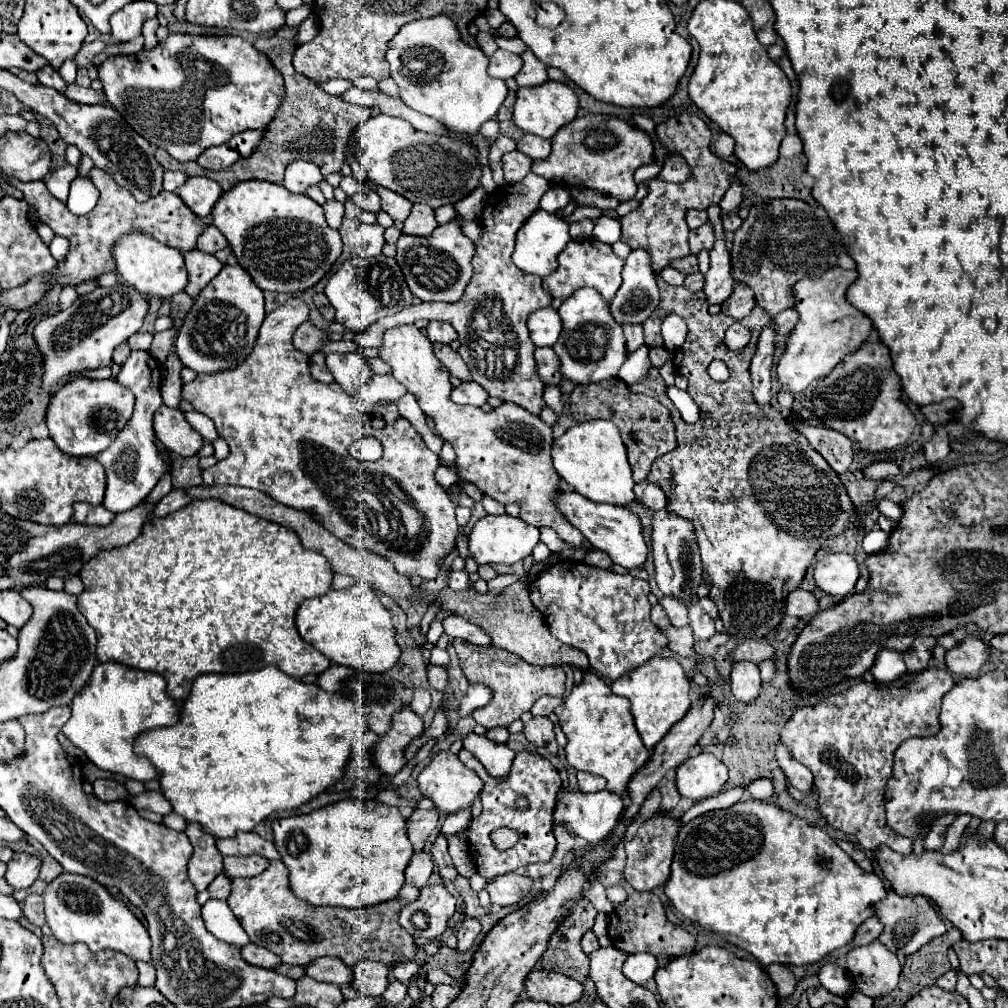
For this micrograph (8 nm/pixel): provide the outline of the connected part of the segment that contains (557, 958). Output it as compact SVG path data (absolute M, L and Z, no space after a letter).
M576 899L572 911L558 925L556 933L548 939L548 949L542 955L542 967L546 971L564 973L584 983L588 977L588 955L580 947L580 939L592 929L596 919L596 907L586 899Z

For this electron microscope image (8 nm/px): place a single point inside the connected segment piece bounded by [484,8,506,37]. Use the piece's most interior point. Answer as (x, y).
(495, 17)

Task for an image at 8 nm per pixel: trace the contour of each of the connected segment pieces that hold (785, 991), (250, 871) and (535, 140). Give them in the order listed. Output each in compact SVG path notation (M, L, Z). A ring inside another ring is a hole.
M768 965L766 971L768 971L770 979L774 981L780 997L788 997L788 995L794 993L794 989L796 989L796 977L792 975L792 971L786 965Z
M260 855L250 857L224 857L224 875L228 879L242 879L242 877L256 877L268 867L268 859Z
M528 133L528 135L524 135L524 137L518 141L518 149L520 149L522 153L526 153L528 157L532 157L534 161L536 161L536 159L546 159L546 157L550 155L550 141Z

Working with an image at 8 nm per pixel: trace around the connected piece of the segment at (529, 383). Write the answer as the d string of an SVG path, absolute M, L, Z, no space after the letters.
M530 173L518 185L508 185L504 189L498 189L488 199L486 209L480 217L484 233L482 233L482 239L476 241L476 255L472 259L474 277L472 277L470 285L466 287L464 297L460 301L410 305L402 313L376 321L366 333L358 333L354 337L354 343L360 349L378 347L384 331L390 327L410 325L416 319L446 321L458 331L458 339L462 343L458 353L466 361L466 365L472 373L472 379L476 383L480 383L490 397L518 403L520 407L528 409L530 413L540 415L540 411L546 407L546 403L542 399L544 381L538 377L538 371L536 371L536 359L534 359L536 347L534 347L532 339L528 339L526 319L532 311L548 307L552 303L552 295L548 295L544 291L542 279L538 279L536 275L522 273L512 263L512 251L514 251L514 241L516 241L518 229L524 225L524 221L532 213L538 211L538 201L548 191L548 187L550 187L550 183L544 177Z

